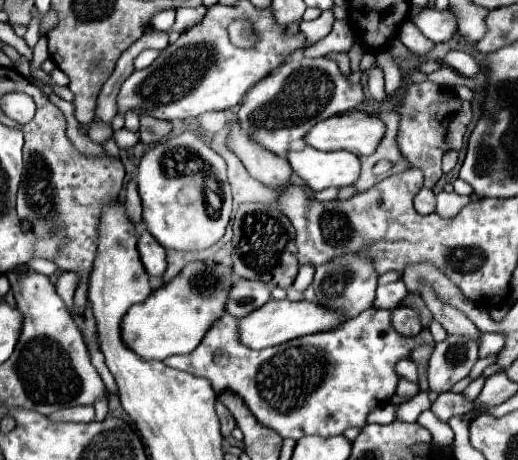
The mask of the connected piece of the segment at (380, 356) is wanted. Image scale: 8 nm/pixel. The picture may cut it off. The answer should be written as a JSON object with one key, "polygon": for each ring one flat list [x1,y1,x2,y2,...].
{"polygon":[[367,309,359,317,345,321,341,327,333,331,303,335,299,339,291,339,287,343,263,351,247,349,239,341,237,331,239,331,239,319,225,313,211,325,211,329,205,333,203,341,193,353,167,357,163,363,167,367,181,369,209,379,217,395,221,395,223,391,233,391,245,401,249,411,263,427,273,429,283,439,291,437,295,441,305,435,331,437,331,435,341,435,349,427,363,427,367,415,375,407,381,407,397,391,399,375,395,371,395,365,401,359,411,359,411,353,419,345,429,345,429,347,435,345,429,329,423,329,415,337,403,337,401,333,397,333,391,325,389,309]]}

